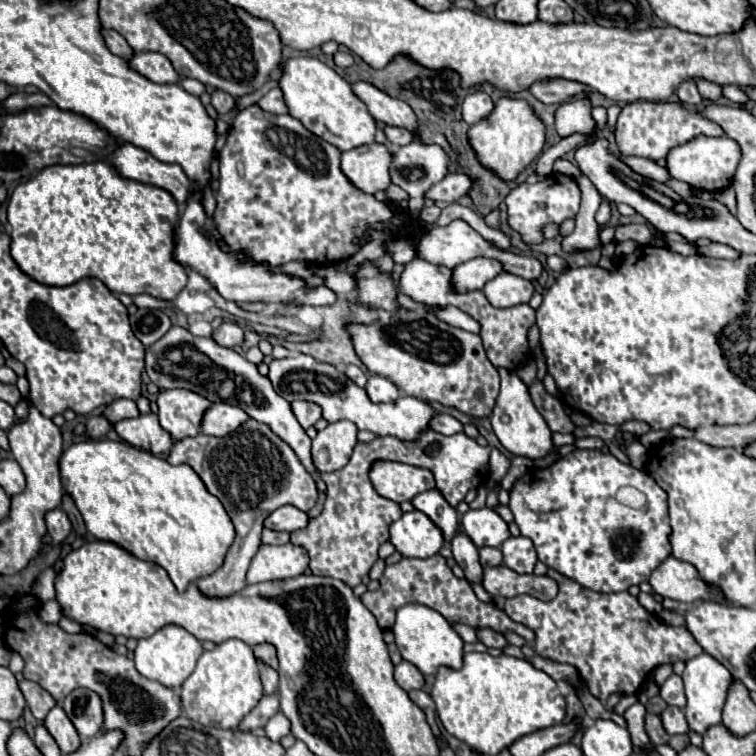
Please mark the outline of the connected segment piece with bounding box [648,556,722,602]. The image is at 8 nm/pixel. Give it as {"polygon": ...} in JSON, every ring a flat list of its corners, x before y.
{"polygon":[[668,556,656,568,648,582,662,598,674,598,680,602,694,602,698,598,722,598,720,590,714,590,700,580,694,566,674,556]]}

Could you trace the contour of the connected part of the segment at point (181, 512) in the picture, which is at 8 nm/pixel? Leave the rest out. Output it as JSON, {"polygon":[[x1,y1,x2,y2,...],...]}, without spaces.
{"polygon":[[102,438,72,444,60,458,60,476,64,490,74,498,94,538,116,542,136,558,160,564,170,574,178,592,184,592,190,582,222,568,224,556,236,538,234,524,222,502,206,490,204,482,190,466,172,466,164,458,138,450,126,442]]}

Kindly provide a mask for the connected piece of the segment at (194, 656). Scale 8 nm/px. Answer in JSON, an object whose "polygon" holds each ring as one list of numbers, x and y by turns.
{"polygon":[[166,624,164,628,156,630,152,636,138,640,138,646,134,650,134,662,136,662,136,670,142,676,162,682,164,686,176,688,192,674,202,652,204,652,202,642,198,638,194,638,188,630,184,630,182,626,176,626,176,624]]}

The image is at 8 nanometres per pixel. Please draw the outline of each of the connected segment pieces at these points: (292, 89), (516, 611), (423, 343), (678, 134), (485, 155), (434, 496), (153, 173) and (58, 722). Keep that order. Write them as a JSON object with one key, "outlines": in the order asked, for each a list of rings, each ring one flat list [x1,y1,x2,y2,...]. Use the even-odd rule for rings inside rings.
{"outlines":[[[304,56,286,60,284,74,280,76,280,88,290,116,298,118,312,134,324,138,342,152,374,142,376,122,366,110,366,104,356,98,352,86,324,62]],[[548,570,548,576,558,582,558,596,554,600,538,600,530,594,506,598,504,612,524,626,528,626,536,634,536,654,542,658,550,658,556,662,568,662,576,666,582,680,588,684,590,692,606,702,606,698,614,692,634,694,648,678,650,670,678,660,690,660,698,654,702,654,700,644,696,638,688,632,686,626,666,626,662,624,654,614,650,614,630,592,616,592,616,594,600,594,594,590,588,590,580,586,578,582,562,576,556,570]],[[394,310,390,318,372,324,348,322,346,332,352,338,358,358,370,374,392,380,400,392,426,402,440,402,468,416,482,418,492,412,500,388,498,370,486,358,478,334,454,328,436,314,424,310]],[[638,100,638,102,626,104,622,108,620,116,618,116,618,122,616,122,616,146,618,146,620,154,650,158,650,160,662,160,674,146,686,144,688,140,696,138,698,134,704,134,704,136,722,136,724,130,716,122,704,118,700,110,690,110,682,102,648,102,648,100]],[[502,96,492,114,470,126,470,144,478,154,478,160,494,170,504,180,514,180,532,160,538,158,544,146,544,122,536,116,526,100]],[[432,488,432,490,426,490,422,494,416,494,412,498,412,506,420,512,424,512,428,518,432,518,434,522,438,522,438,526,442,526,442,532,444,532,444,538,450,540,448,536,448,518,458,518,458,512,456,508,452,508,446,498,440,494,440,490]],[[122,144,112,154,112,164,120,170,124,178,168,190,178,204,184,204,188,200,190,180,180,164,160,162,150,152,132,144]],[[56,704,48,712,48,716,44,718,44,726,52,734,52,738,58,742,64,754,70,754,70,750,78,750,78,742,80,742,78,732,74,724,70,722,70,718,66,716,66,712,60,708,60,704]]]}

